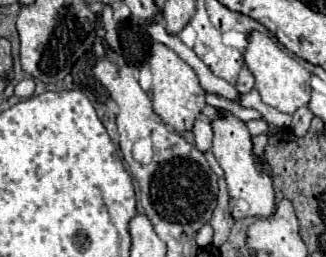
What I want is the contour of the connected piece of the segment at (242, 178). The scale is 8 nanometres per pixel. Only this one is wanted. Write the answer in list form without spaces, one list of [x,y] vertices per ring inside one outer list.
[[[220,111],[220,117],[212,121],[214,141],[212,141],[212,153],[220,167],[224,169],[224,177],[228,183],[230,193],[230,213],[234,219],[244,219],[252,215],[272,215],[274,213],[274,189],[272,179],[264,171],[262,161],[252,151],[252,135],[248,131],[248,125],[234,117],[228,111]]]

